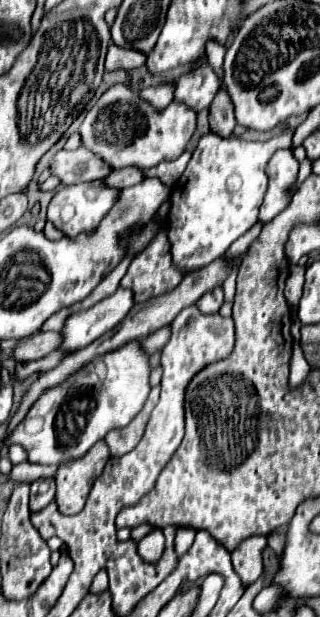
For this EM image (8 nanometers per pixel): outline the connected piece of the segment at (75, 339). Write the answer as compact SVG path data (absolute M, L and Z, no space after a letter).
M119 288L113 296L97 302L93 308L71 314L65 322L65 328L61 330L61 350L75 352L89 346L93 340L111 330L119 320L123 320L133 306L135 296L131 294L131 290Z

